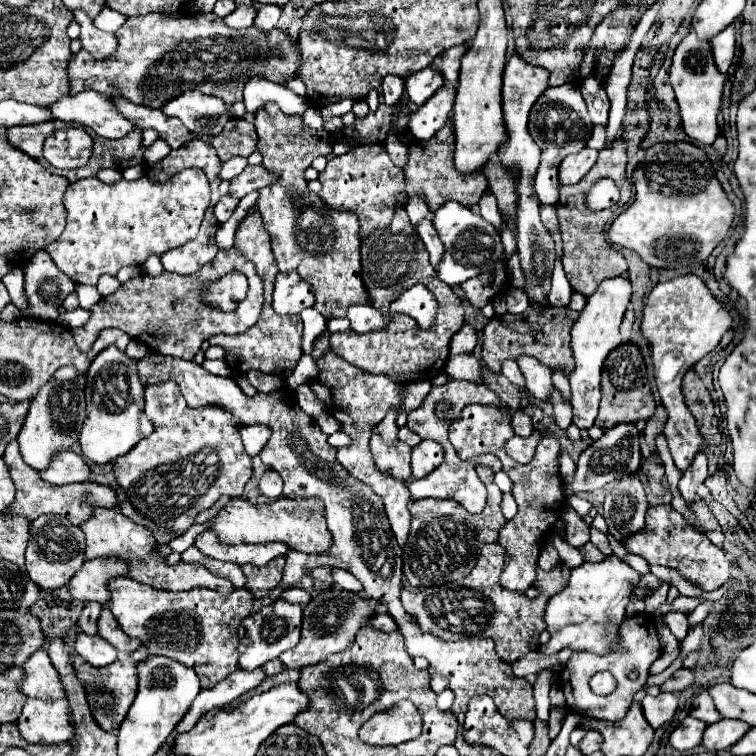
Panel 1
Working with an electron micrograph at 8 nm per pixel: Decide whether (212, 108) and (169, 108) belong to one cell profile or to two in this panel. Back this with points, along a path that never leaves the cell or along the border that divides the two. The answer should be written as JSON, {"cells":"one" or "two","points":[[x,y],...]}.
{"cells":"one","points":[[191,103]]}

